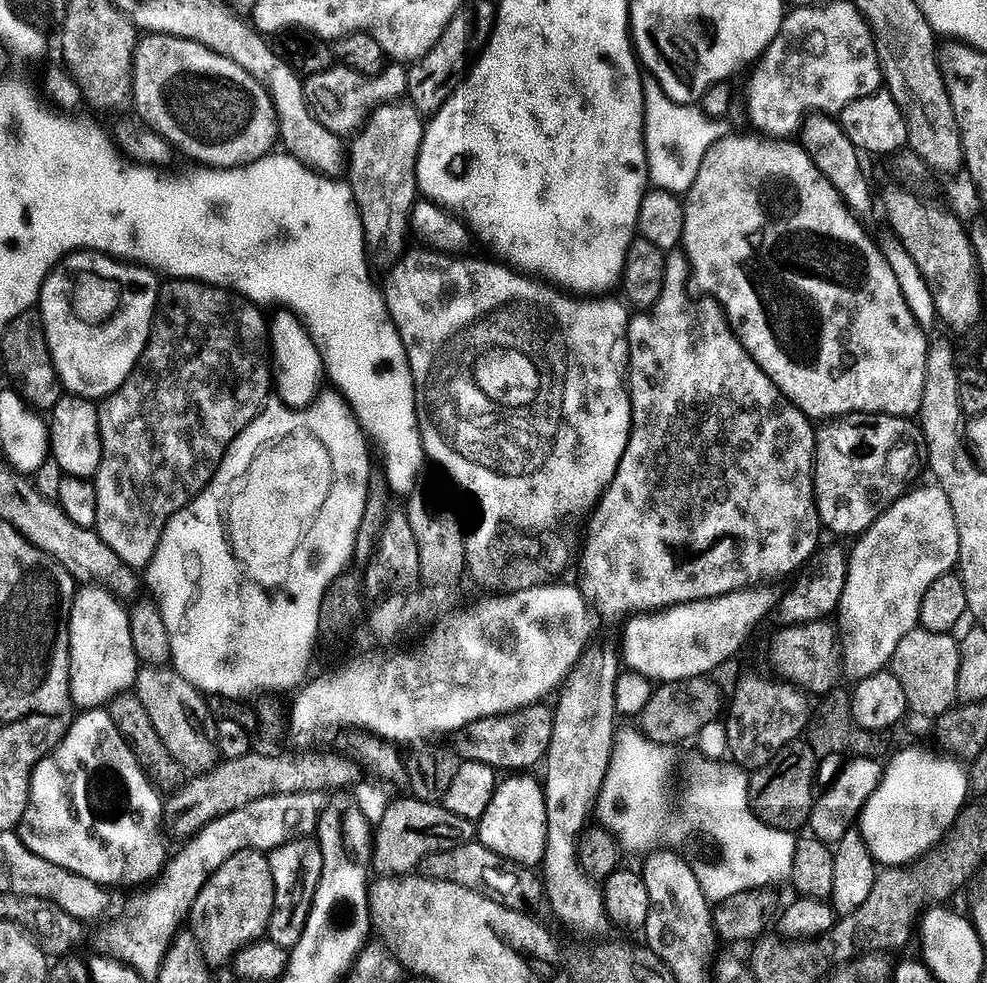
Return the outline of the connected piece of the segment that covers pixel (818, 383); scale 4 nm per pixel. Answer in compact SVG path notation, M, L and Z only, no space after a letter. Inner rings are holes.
M751 135L723 136L717 144L710 146L706 158L702 158L698 178L694 178L694 186L683 197L684 236L690 236L692 232L702 236L702 228L706 228L708 222L712 224L714 220L720 220L728 210L734 212L734 218L738 218L736 212L740 214L744 208L774 210L776 224L806 226L808 230L826 236L826 240L820 240L820 260L830 260L830 266L818 266L818 270L804 274L780 274L776 276L776 284L768 284L768 288L740 292L742 334L736 336L760 369L809 418L835 418L849 416L851 412L876 412L880 416L897 418L919 417L930 342L907 305L898 278L877 241L872 241L864 233L863 226L855 220L857 217L804 147L788 138Z

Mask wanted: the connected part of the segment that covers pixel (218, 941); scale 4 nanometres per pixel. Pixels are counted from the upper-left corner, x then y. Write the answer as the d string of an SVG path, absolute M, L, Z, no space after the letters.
M244 849L224 862L220 869L211 873L208 881L202 886L195 902L191 904L190 930L195 938L200 939L199 945L212 947L215 951L233 949L233 953L240 953L257 941L263 941L268 935L268 923L274 910L274 874L270 870L270 862L265 853L254 849Z

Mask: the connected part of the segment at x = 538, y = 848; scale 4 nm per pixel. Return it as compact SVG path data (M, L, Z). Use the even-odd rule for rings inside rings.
M516 774L505 782L497 783L494 798L490 798L490 806L486 806L486 814L478 821L478 840L494 854L498 854L511 864L535 869L543 865L544 855L547 850L547 802L545 800L545 789L541 781L535 780L532 774Z

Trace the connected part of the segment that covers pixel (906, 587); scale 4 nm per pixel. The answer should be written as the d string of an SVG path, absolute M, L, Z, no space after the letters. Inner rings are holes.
M928 488L887 510L855 541L857 544L847 557L847 578L841 601L848 604L839 608L846 608L850 612L844 619L846 628L842 632L844 636L846 634L850 637L852 674L856 680L875 676L891 663L898 643L919 625L920 608L926 592L934 582L949 573L959 563L960 558L959 532L945 489ZM866 642L872 644L872 654L866 649Z

